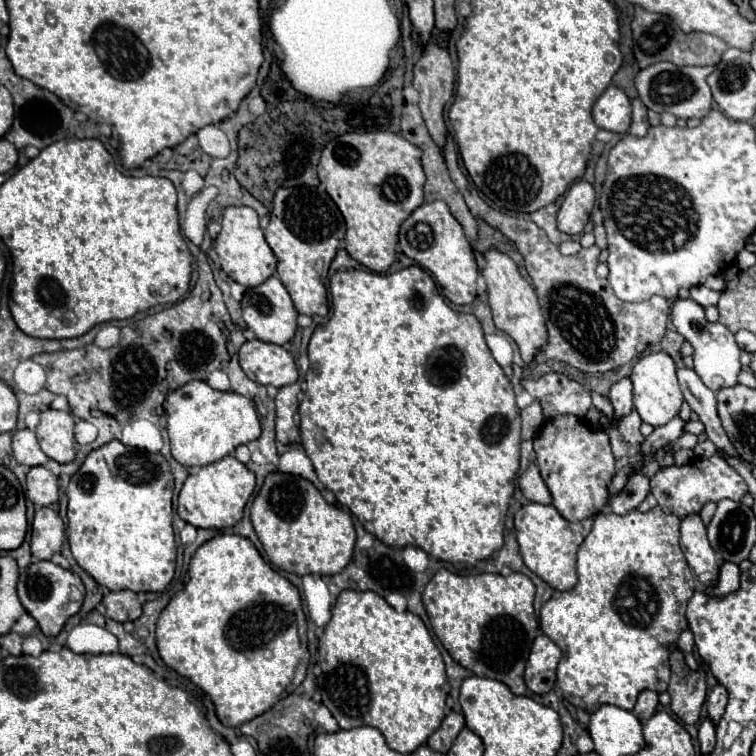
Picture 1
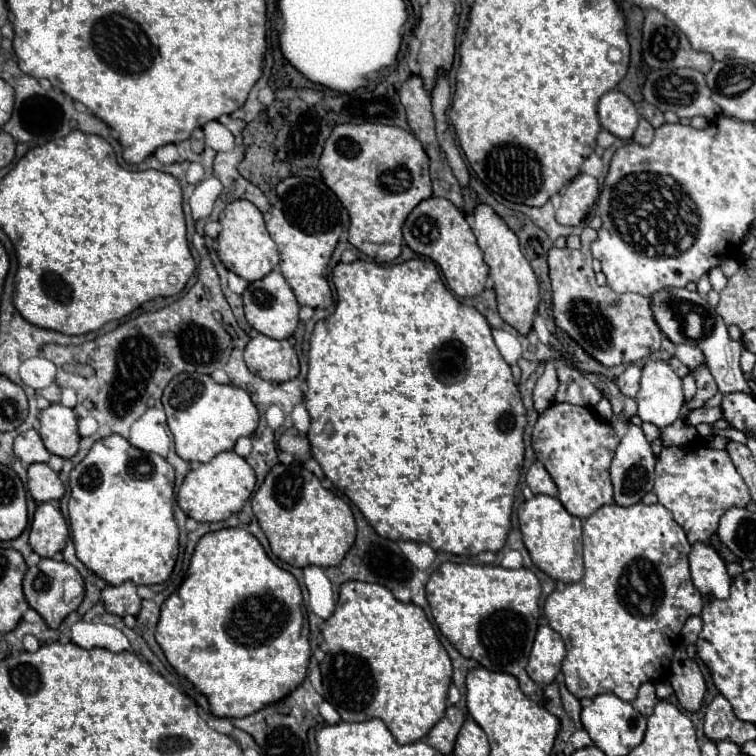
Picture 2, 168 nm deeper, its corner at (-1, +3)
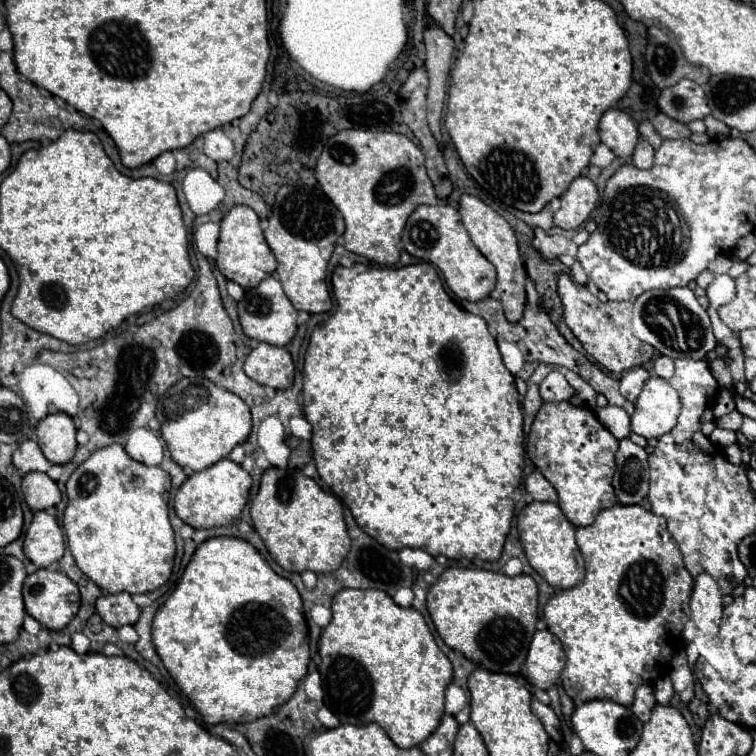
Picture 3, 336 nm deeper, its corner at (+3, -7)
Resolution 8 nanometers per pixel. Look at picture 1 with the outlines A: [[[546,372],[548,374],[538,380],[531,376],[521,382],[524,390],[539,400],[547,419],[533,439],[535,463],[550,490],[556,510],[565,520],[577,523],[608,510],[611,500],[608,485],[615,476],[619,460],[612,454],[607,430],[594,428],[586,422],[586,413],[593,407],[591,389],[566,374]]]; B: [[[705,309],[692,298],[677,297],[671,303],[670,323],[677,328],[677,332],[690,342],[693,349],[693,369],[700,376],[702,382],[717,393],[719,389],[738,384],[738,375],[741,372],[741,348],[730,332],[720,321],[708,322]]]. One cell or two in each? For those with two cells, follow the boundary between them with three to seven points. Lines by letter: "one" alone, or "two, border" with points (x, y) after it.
A: two, border (584, 419), (573, 414), (562, 414), (547, 420)
B: one

